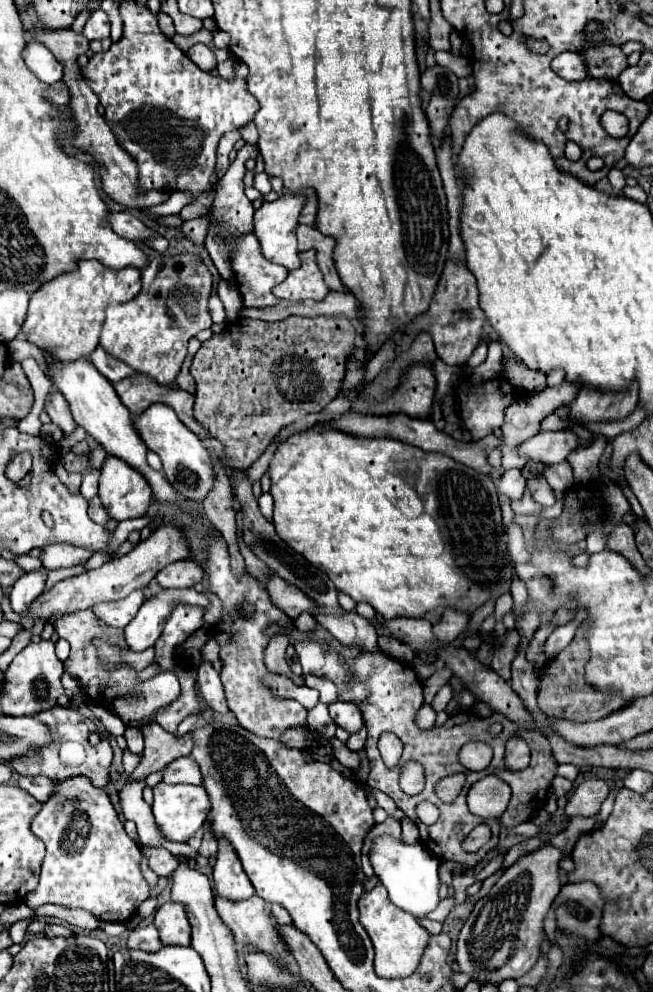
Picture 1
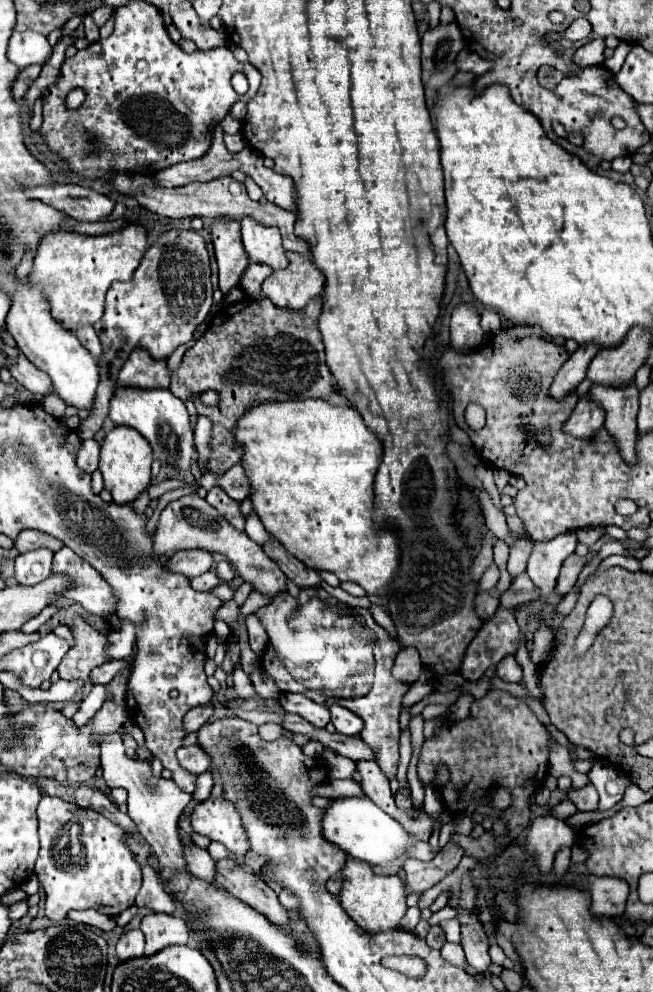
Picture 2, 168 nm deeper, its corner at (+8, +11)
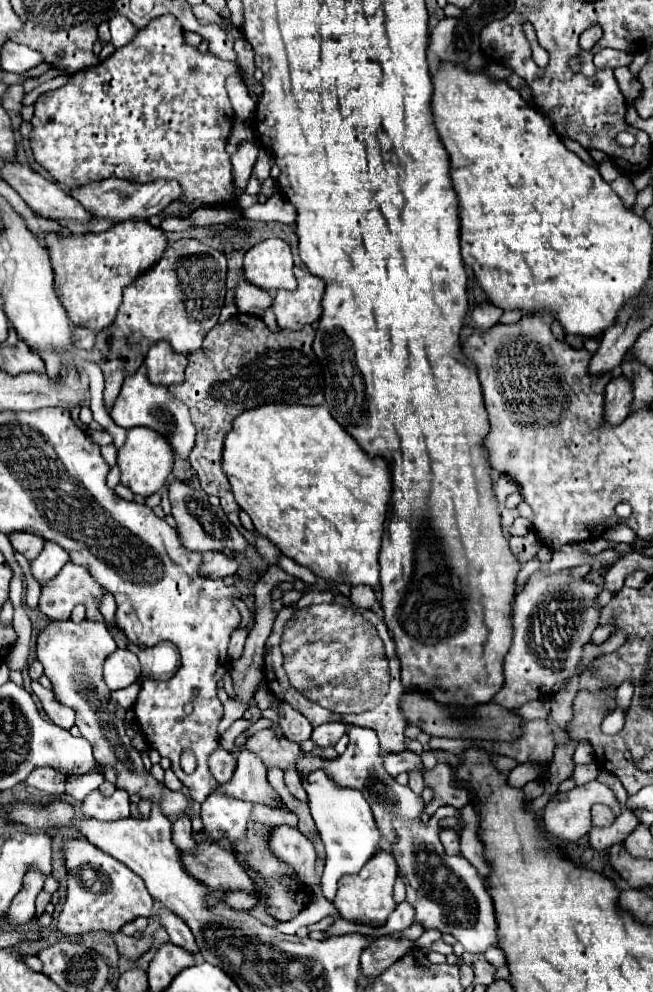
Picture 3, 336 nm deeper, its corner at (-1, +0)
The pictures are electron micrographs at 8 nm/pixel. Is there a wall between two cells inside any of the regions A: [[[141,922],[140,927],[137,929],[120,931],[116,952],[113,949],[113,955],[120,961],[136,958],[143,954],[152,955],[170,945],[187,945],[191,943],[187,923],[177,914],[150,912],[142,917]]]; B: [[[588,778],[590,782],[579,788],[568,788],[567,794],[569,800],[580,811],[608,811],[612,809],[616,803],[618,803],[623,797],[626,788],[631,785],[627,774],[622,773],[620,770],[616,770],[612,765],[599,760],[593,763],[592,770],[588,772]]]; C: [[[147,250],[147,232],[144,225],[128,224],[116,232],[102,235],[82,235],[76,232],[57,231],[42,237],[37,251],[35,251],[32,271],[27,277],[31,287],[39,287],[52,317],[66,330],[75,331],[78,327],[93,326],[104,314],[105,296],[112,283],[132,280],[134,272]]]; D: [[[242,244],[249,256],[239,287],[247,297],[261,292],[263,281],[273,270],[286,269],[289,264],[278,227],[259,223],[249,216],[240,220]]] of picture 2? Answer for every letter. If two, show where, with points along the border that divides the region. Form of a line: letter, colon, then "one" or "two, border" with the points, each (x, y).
A: two, border (139, 927), (145, 940), (144, 953)
B: two, border (590, 781), (598, 796), (596, 809)
C: one
D: two, border (249, 260), (253, 259), (257, 262), (264, 262), (273, 269)

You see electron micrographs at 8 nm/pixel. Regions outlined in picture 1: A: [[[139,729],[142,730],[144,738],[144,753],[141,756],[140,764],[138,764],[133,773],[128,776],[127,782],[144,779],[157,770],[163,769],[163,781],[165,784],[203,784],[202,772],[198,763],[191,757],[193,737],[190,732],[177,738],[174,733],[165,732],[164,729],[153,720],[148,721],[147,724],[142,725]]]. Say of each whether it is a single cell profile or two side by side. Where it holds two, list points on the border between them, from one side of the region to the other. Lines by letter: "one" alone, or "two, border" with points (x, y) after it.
A: two, border (190, 755), (174, 758), (164, 769)

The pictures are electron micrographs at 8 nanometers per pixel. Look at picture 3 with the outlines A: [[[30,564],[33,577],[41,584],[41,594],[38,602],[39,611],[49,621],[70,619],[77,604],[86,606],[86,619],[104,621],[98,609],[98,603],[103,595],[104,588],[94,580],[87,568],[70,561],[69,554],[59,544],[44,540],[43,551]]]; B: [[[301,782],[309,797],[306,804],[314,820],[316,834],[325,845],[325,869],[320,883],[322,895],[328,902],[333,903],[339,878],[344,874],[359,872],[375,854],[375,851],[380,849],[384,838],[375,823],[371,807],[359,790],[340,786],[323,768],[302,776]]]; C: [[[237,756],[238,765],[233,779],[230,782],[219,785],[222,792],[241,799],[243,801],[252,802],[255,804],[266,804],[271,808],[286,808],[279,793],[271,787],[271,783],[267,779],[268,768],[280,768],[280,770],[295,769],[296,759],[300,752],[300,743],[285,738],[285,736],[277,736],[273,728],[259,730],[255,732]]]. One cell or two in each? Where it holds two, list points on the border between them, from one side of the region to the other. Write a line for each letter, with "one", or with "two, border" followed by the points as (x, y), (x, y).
A: two, border (70, 561), (53, 577), (40, 583)
B: one
C: two, border (243, 747), (252, 751), (267, 769)

